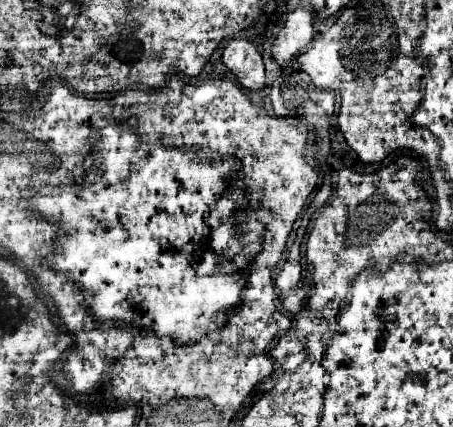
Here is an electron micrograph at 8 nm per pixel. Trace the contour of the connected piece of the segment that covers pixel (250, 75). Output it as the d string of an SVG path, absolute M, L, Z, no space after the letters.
M229 40L223 48L223 64L249 90L259 90L265 84L265 68L261 54L247 40Z

